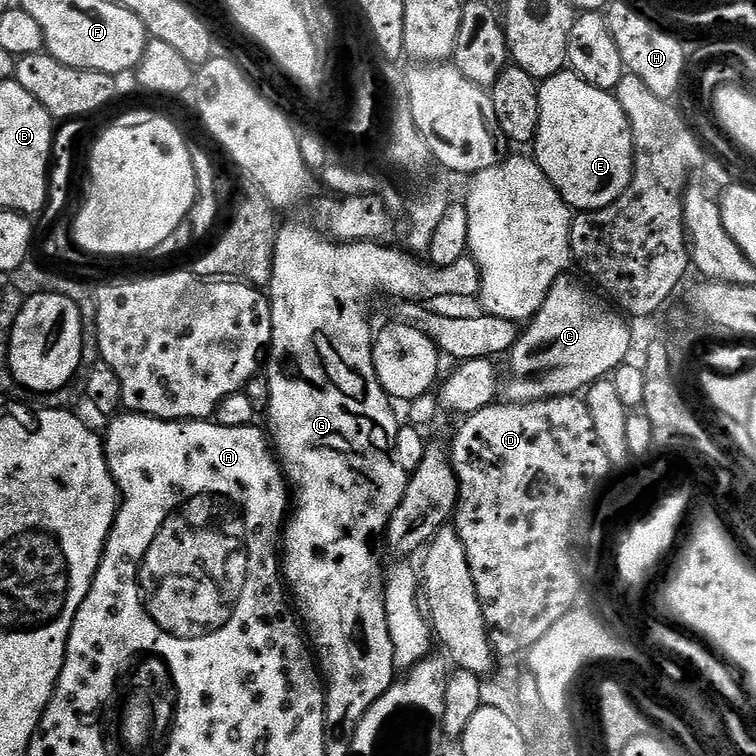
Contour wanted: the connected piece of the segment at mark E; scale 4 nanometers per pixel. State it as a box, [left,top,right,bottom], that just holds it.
[534,70,633,212]

